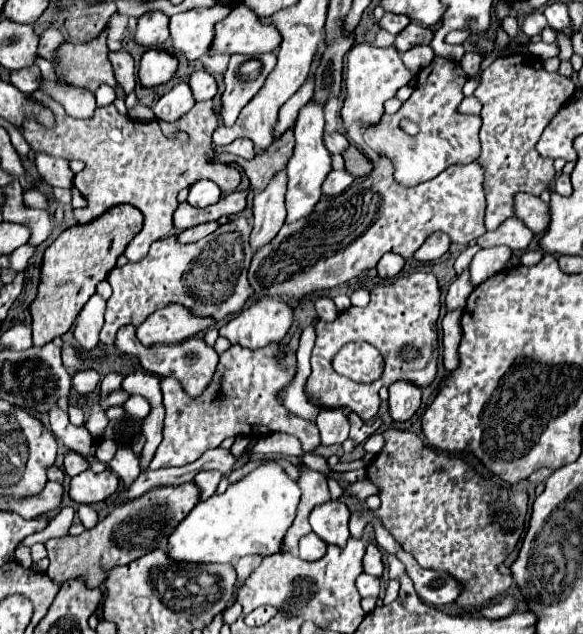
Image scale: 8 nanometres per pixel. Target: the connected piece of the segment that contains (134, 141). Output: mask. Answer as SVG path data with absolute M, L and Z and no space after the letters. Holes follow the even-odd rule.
M34 91L32 97L44 105L48 105L54 115L56 115L56 125L52 129L40 129L34 121L24 121L24 139L28 141L28 145L32 147L34 153L48 153L52 157L64 157L68 161L72 159L80 159L86 163L86 169L80 171L76 177L74 177L74 185L78 187L78 191L82 193L82 197L86 199L86 207L82 209L74 209L74 219L78 223L88 223L96 217L100 217L100 213L104 213L106 209L110 209L112 205L116 203L130 203L134 207L138 207L142 213L144 213L144 229L134 237L134 241L128 243L124 255L128 257L128 261L140 261L150 245L156 241L156 239L162 239L166 235L170 235L172 231L172 213L176 209L176 195L182 187L188 187L192 185L194 181L198 179L210 179L214 181L222 191L234 191L240 183L240 171L232 165L224 165L224 163L214 163L212 157L212 131L220 125L218 121L218 115L214 111L214 105L212 101L202 101L202 103L196 103L192 107L190 113L186 113L176 125L168 125L168 123L162 123L162 121L148 121L148 123L142 123L142 121L134 121L126 115L120 115L116 111L114 105L108 105L108 107L98 107L94 117L92 119L72 119L64 113L64 109L52 101L48 95L40 93L40 91ZM174 131L186 131L190 135L190 141L188 143L180 143L176 137L174 137Z

